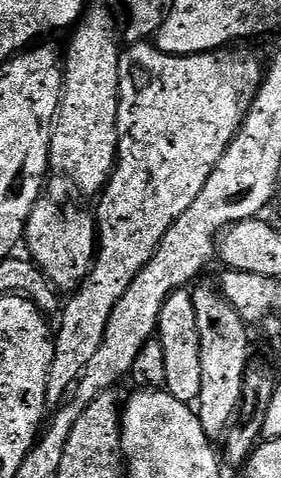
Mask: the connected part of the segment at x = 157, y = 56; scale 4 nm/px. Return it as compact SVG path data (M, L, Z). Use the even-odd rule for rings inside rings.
M140 40L132 45L136 46L130 47L129 50L127 47L120 59L120 103L118 104L118 124L116 125L116 131L118 132L116 169L112 171L112 176L108 179L108 185L104 187L99 195L98 201L100 203L97 204L96 210L94 209L94 217L98 227L98 249L88 277L80 283L75 293L69 297L73 298L69 302L67 299L66 305L59 315L59 317L61 316L60 330L58 326L54 334L56 355L52 361L50 376L48 377L48 405L52 408L59 407L69 397L70 391L80 381L84 374L84 369L90 364L90 360L94 360L94 356L102 344L102 338L106 336L106 326L110 324L110 316L114 312L115 305L122 300L122 296L126 296L126 290L130 288L130 284L138 276L138 272L142 272L144 265L152 259L158 244L162 240L162 236L166 236L166 232L172 227L174 220L178 220L178 216L182 216L182 212L186 212L186 208L190 208L190 204L194 204L194 200L198 200L198 192L202 192L202 184L206 184L206 180L210 180L210 172L214 172L218 160L222 160L226 148L232 143L236 133L239 132L240 125L243 124L244 117L248 115L248 110L252 107L252 99L255 98L256 91L260 89L262 81L262 66L260 70L259 60L252 54L235 54L232 51L235 49L232 48L221 48L206 54L167 54L148 40Z

